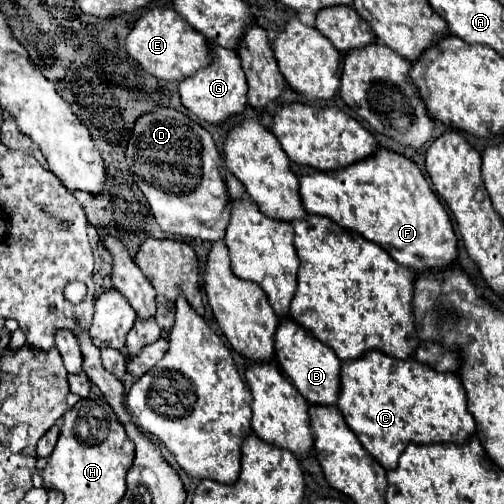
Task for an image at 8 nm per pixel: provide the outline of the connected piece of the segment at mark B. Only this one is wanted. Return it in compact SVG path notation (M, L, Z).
M291 318L281 320L277 336L275 336L275 360L283 374L295 384L299 394L315 406L335 406L339 390L341 390L341 360L337 354L325 346L323 342L315 340L307 330L295 324Z

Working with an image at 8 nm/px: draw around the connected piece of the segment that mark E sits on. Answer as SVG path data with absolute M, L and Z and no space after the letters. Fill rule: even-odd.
M171 8L147 10L135 22L125 44L127 44L129 56L133 56L133 60L137 60L145 72L169 82L181 82L183 78L189 78L197 70L211 64L209 42Z

